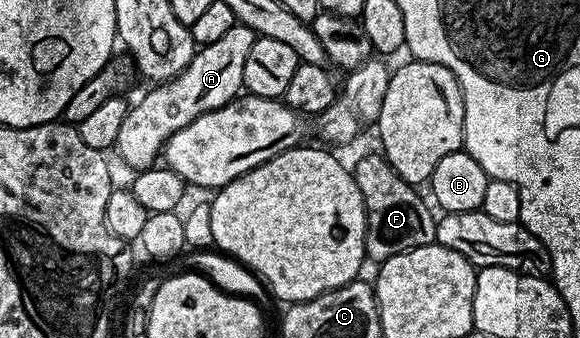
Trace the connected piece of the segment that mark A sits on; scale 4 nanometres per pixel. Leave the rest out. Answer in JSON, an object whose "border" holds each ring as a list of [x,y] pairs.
{"border":[[[232,27],[225,36],[219,37],[219,41],[206,43],[194,50],[183,73],[165,83],[150,86],[150,91],[138,103],[134,102],[127,117],[123,117],[123,125],[119,128],[115,144],[118,157],[132,169],[148,169],[158,162],[165,150],[165,142],[179,133],[179,129],[191,125],[195,117],[214,111],[238,98],[245,86],[243,64],[247,61],[247,53],[254,38],[250,27]]]}

